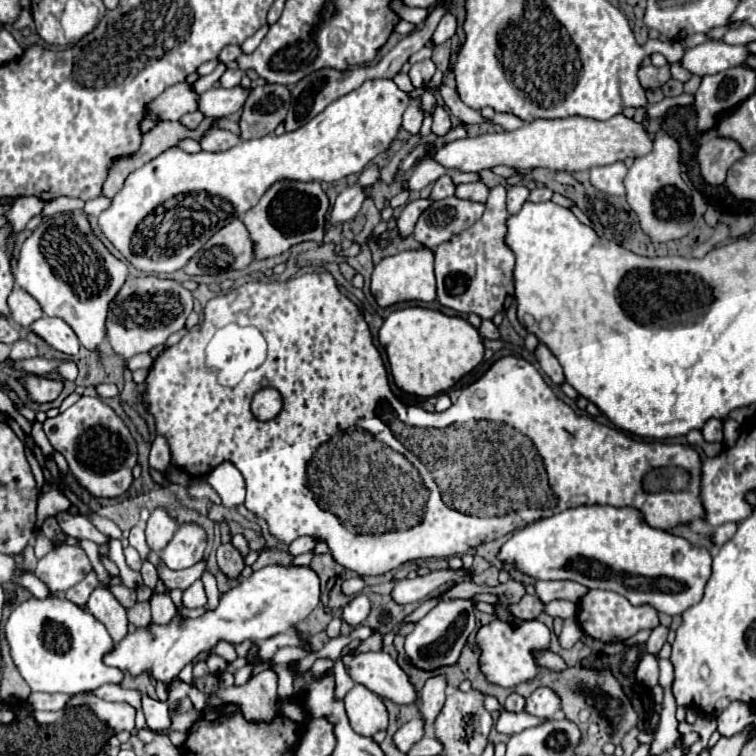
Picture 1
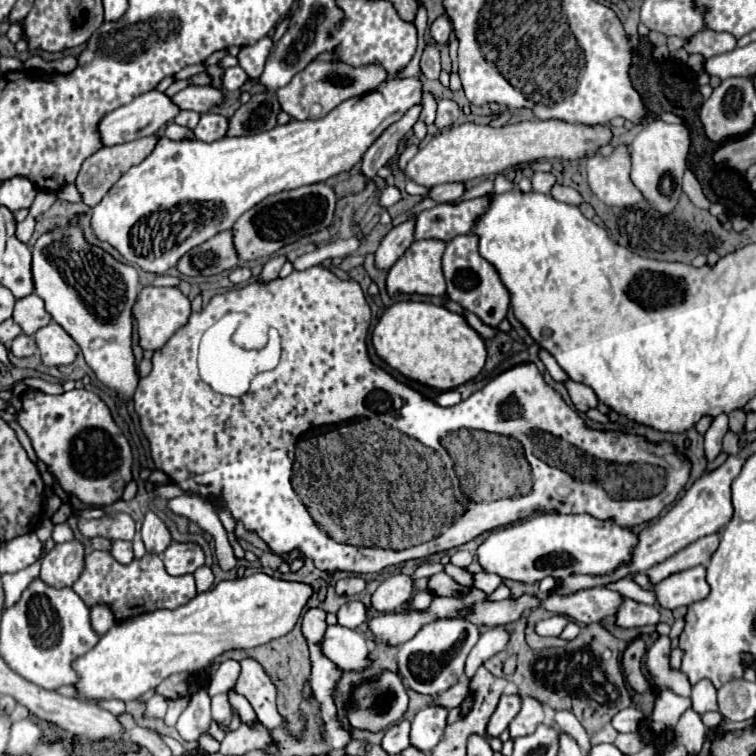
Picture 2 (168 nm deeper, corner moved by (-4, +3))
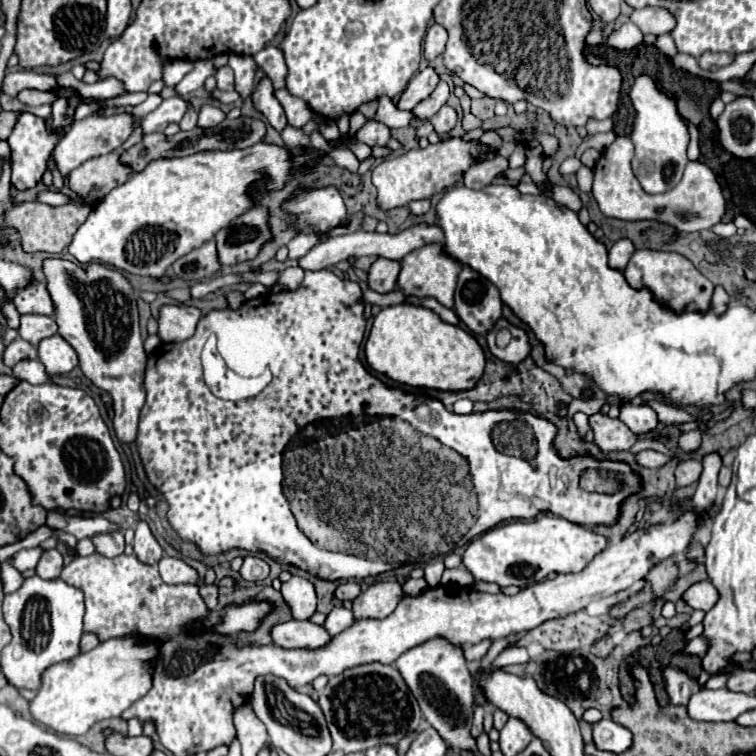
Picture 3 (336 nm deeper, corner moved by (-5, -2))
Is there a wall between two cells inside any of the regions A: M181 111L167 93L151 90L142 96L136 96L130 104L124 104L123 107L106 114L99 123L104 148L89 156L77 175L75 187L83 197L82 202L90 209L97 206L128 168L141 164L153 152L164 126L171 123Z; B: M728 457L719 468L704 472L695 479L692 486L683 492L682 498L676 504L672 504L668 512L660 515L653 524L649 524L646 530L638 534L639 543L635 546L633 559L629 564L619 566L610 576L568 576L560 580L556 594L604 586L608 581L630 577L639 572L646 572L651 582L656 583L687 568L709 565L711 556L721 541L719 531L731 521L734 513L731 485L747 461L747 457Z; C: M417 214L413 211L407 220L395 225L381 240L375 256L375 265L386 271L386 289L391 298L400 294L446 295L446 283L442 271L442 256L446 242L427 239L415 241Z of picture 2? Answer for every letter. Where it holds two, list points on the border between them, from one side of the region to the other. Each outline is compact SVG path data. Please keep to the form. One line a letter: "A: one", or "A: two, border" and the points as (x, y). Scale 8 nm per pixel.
A: two, border (159, 134), (145, 135), (129, 142), (104, 147)
B: two, border (718, 531), (698, 537), (673, 555), (653, 564), (645, 571)
C: two, border (414, 240), (400, 256), (385, 270)

